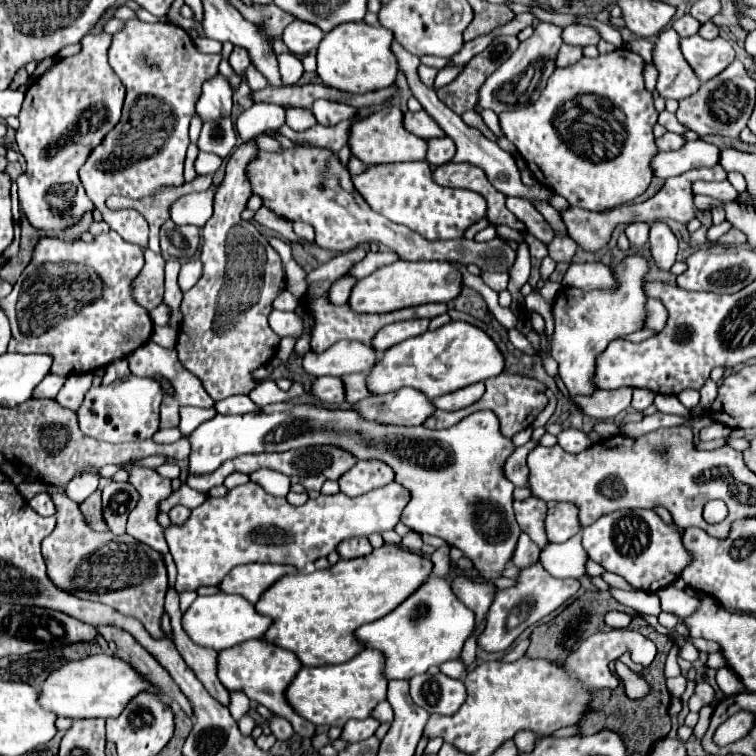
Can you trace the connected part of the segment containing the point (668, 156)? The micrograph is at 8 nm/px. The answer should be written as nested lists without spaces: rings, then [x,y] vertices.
[[[695,140],[695,142],[687,142],[681,150],[675,152],[657,152],[651,158],[651,170],[653,176],[667,180],[671,176],[685,174],[693,168],[715,166],[717,154],[719,154],[717,146],[707,144],[703,140]]]

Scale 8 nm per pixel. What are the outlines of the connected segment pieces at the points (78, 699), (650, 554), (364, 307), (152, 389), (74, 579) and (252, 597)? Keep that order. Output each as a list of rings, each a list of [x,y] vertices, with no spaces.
[[[93,654],[75,662],[67,662],[61,668],[53,670],[47,680],[39,686],[39,704],[57,714],[71,720],[83,718],[109,718],[121,714],[127,706],[129,698],[137,696],[141,690],[153,690],[149,684],[139,678],[135,670],[127,662],[117,656]]]
[[[615,510],[601,516],[595,524],[583,528],[583,548],[591,560],[607,572],[619,574],[635,590],[657,592],[673,584],[693,562],[693,556],[681,542],[681,530],[665,524],[653,510]]]
[[[403,262],[377,268],[373,274],[361,278],[347,300],[347,306],[359,314],[385,314],[427,302],[449,302],[461,292],[461,274],[449,262]]]
[[[127,376],[115,380],[109,386],[91,386],[85,394],[81,408],[77,410],[79,426],[91,438],[103,442],[135,442],[147,440],[159,430],[159,406],[163,400],[163,388],[153,378],[141,376]]]
[[[63,486],[47,488],[57,506],[57,526],[43,540],[43,558],[49,580],[77,598],[101,602],[125,616],[137,618],[153,638],[163,638],[159,618],[167,592],[167,572],[161,554],[129,534],[115,536],[113,532],[95,532],[63,490]]]
[[[245,564],[245,566],[233,568],[233,570],[221,580],[221,584],[217,584],[217,588],[219,588],[221,592],[225,592],[225,594],[241,594],[245,600],[249,600],[251,604],[255,604],[265,588],[269,588],[277,578],[281,578],[281,576],[285,576],[285,574],[291,574],[291,572],[295,572],[295,570],[289,570],[289,566],[269,566],[269,564],[249,564],[249,566],[247,566],[247,564]]]

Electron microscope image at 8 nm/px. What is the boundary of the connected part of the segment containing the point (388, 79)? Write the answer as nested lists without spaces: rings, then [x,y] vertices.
[[[365,22],[341,24],[333,28],[317,48],[317,74],[323,84],[353,94],[365,94],[371,90],[387,88],[395,82],[399,72],[391,42],[393,34],[383,26],[369,26]]]

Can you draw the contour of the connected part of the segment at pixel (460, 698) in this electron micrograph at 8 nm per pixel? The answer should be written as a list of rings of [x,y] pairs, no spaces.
[[[421,674],[411,680],[411,698],[417,706],[435,714],[455,714],[459,706],[465,702],[465,684],[463,680],[455,680],[437,674]]]

